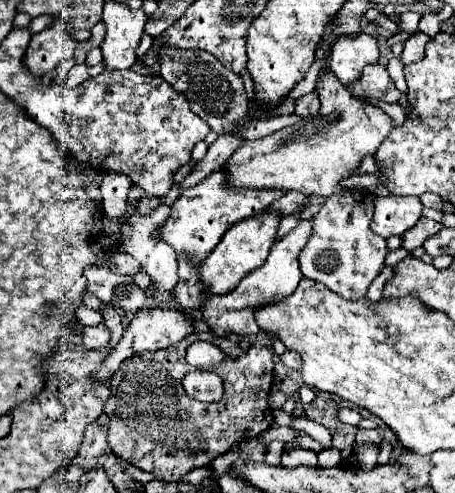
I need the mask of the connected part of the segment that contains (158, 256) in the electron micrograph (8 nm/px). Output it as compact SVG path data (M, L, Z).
M160 204L156 206L150 216L136 216L136 214L122 214L120 222L122 222L122 236L124 236L124 248L128 254L132 254L138 262L140 262L140 272L148 274L152 280L152 288L156 290L152 294L152 300L156 304L170 304L172 300L172 292L176 288L176 276L178 276L178 264L176 264L176 252L172 250L172 246L160 242L160 236L156 234L160 224L168 218L170 214L170 206Z

